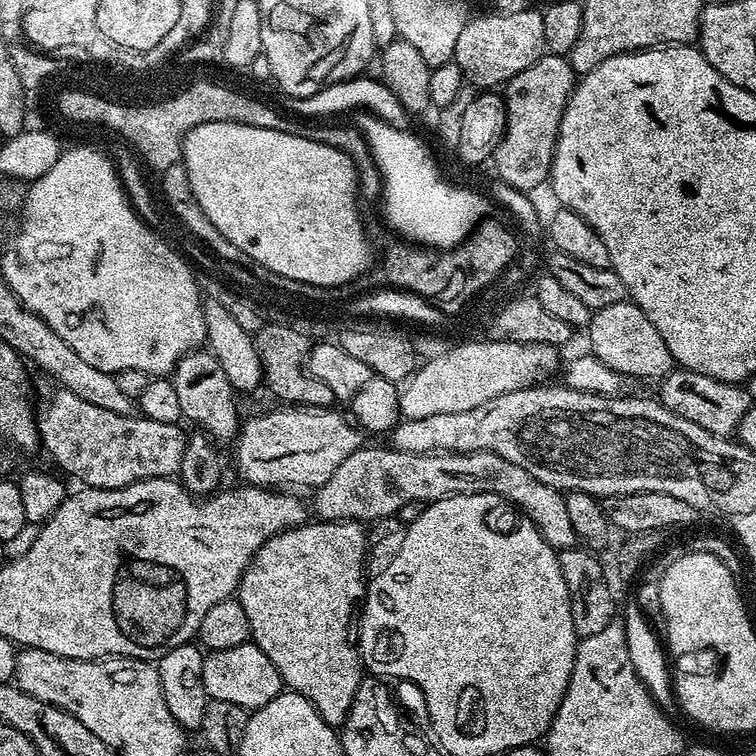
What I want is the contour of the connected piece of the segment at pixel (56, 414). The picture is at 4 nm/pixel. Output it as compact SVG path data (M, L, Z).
M63 390L48 400L44 409L39 409L36 418L36 429L40 431L40 444L56 459L56 464L64 472L69 472L81 485L90 488L125 488L136 480L163 480L172 478L180 471L186 432L180 424L167 424L146 420L139 415L123 416L110 414L110 410L102 410L98 406L90 406L90 402L82 402L74 394Z

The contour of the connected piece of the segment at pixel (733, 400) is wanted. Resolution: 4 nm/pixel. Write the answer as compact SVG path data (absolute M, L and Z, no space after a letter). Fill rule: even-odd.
M673 370L659 381L658 388L658 399L666 410L694 422L694 426L702 426L702 430L710 430L715 436L731 437L750 407L748 393L740 384L728 384L697 372Z

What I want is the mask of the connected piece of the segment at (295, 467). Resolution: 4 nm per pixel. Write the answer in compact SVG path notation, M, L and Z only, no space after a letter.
M288 406L283 410L243 421L234 441L236 468L244 479L241 481L252 486L305 484L312 490L325 484L330 474L362 447L361 429L348 426L339 411L331 407Z

